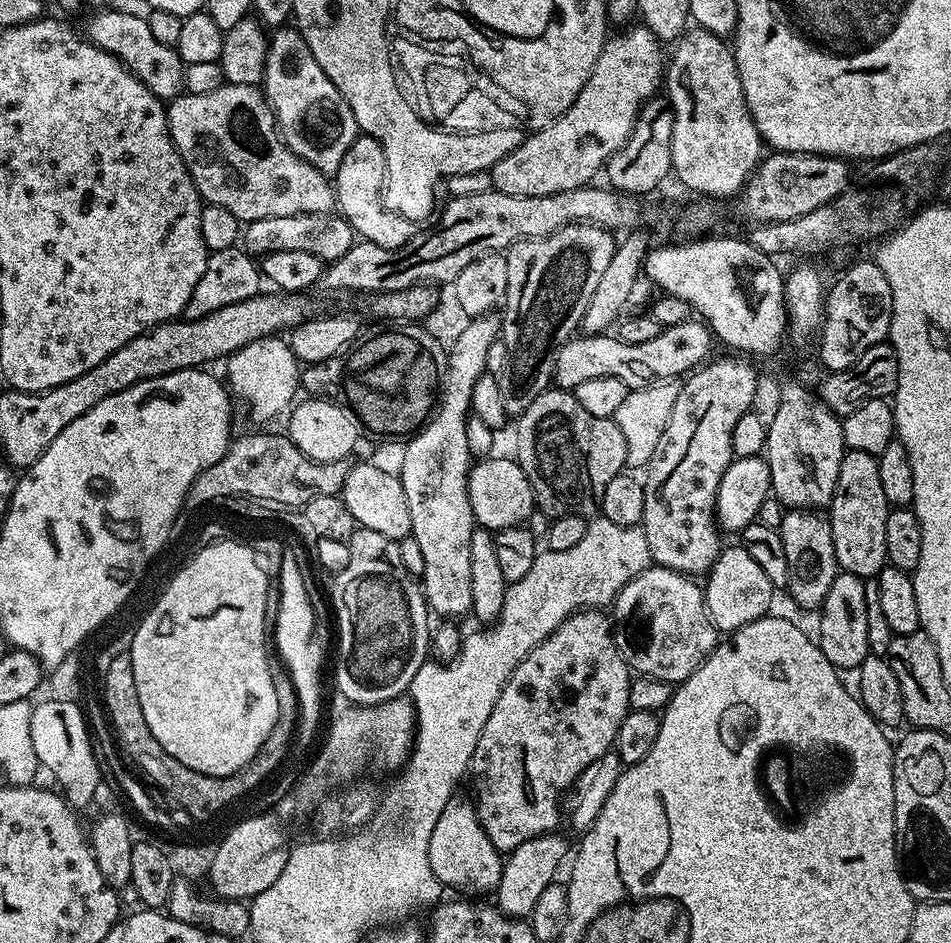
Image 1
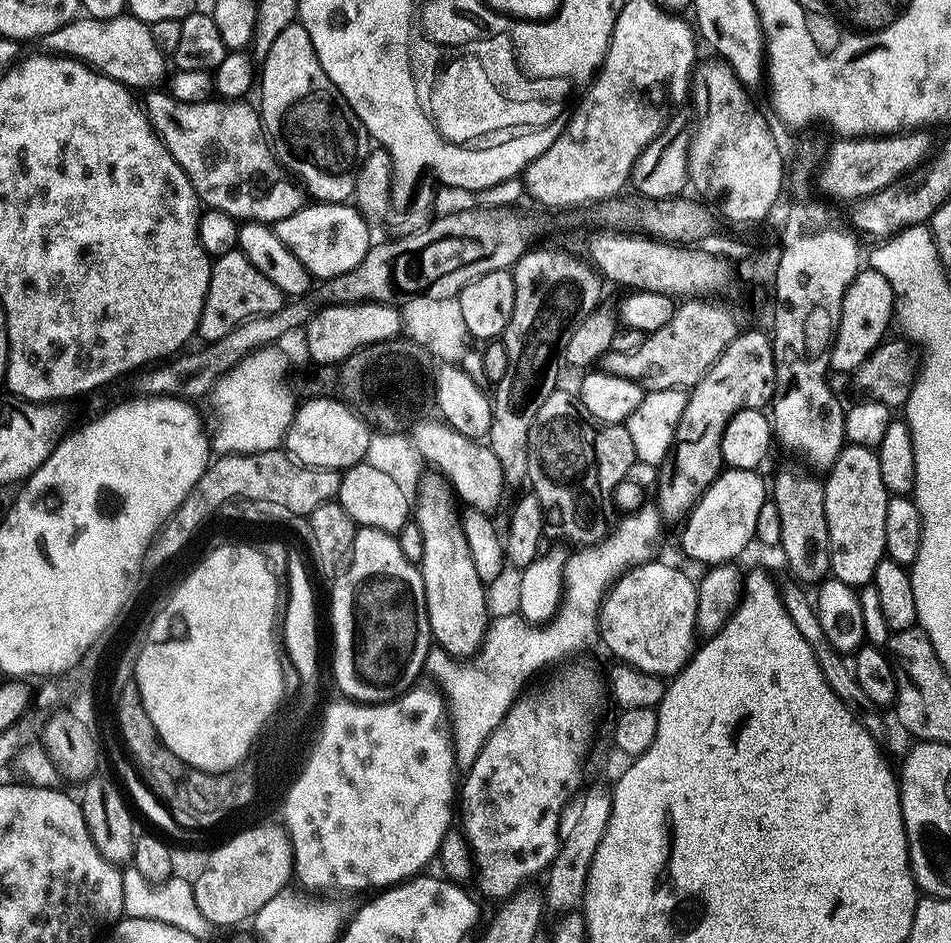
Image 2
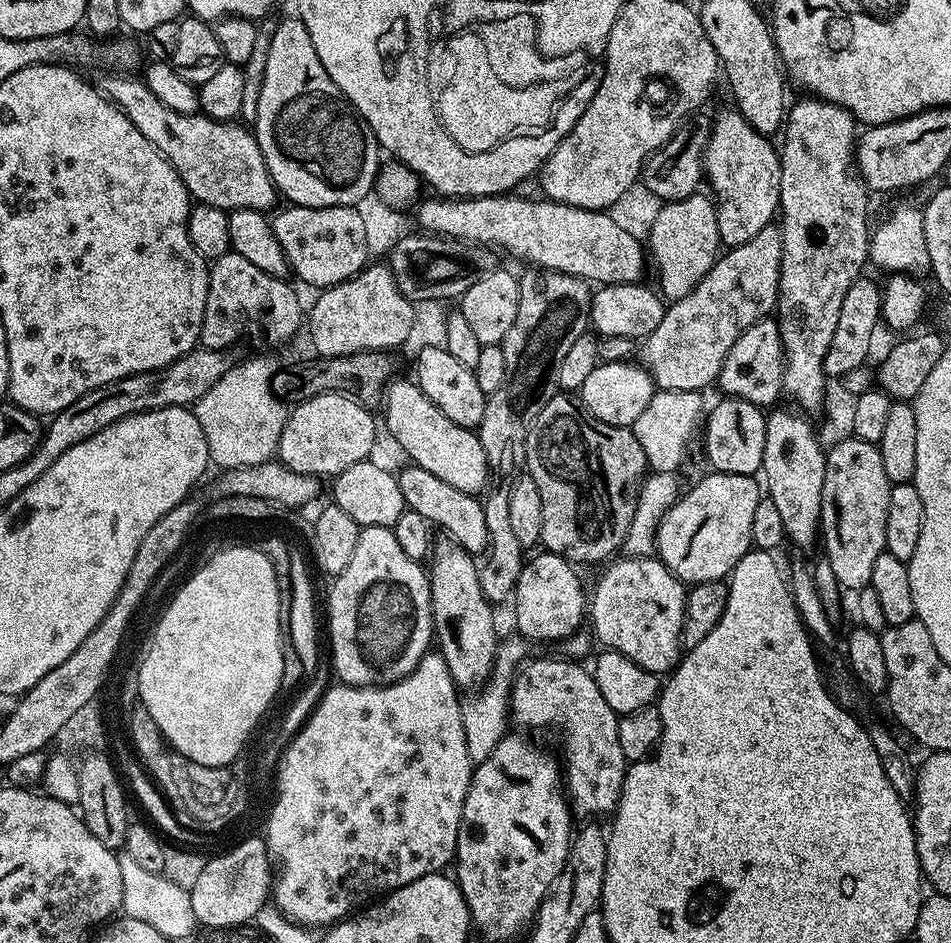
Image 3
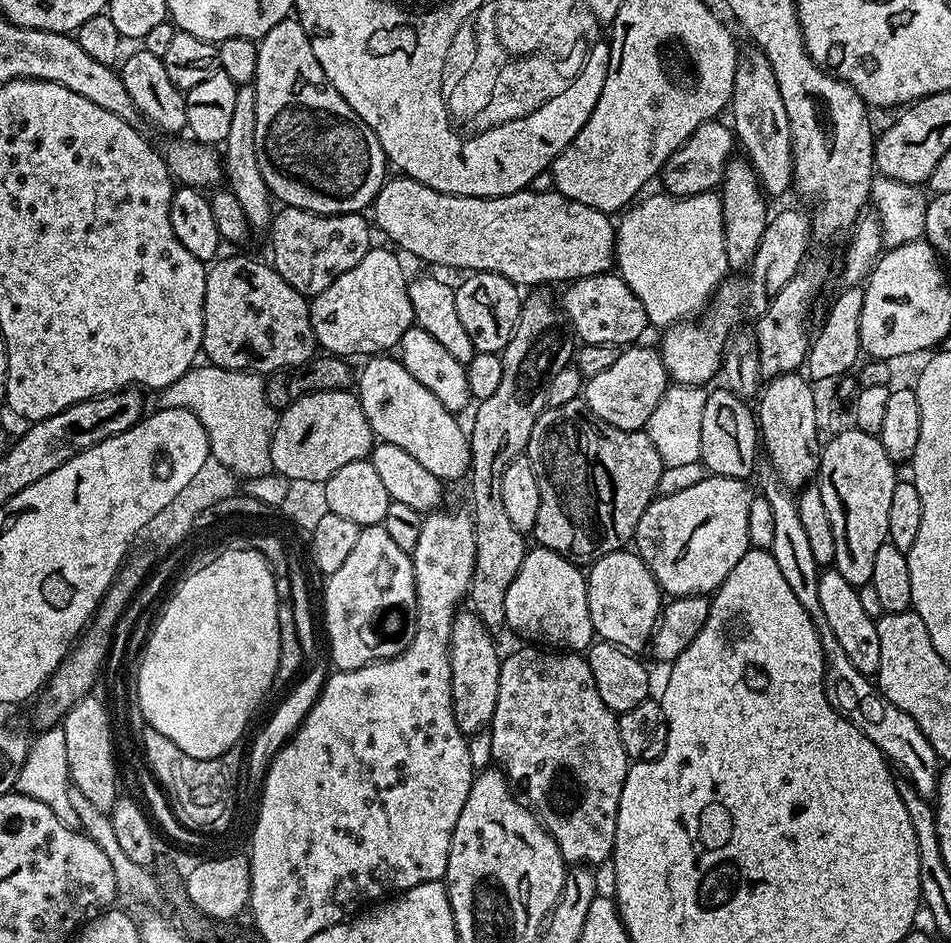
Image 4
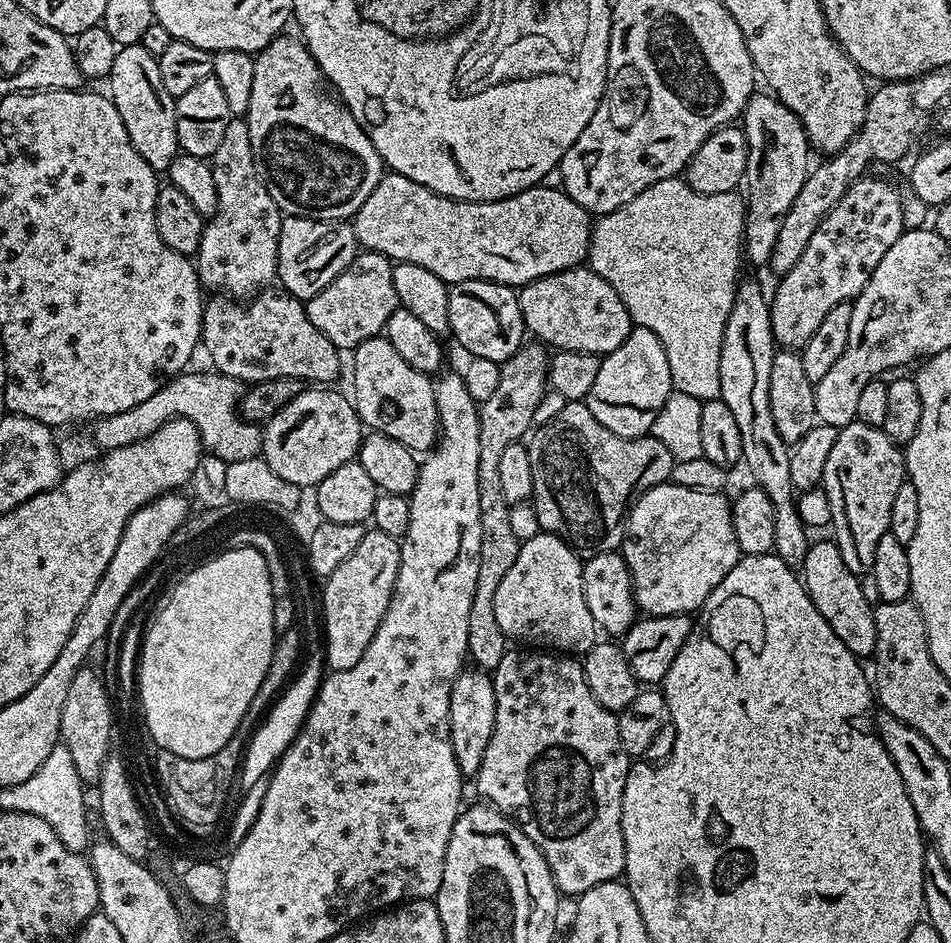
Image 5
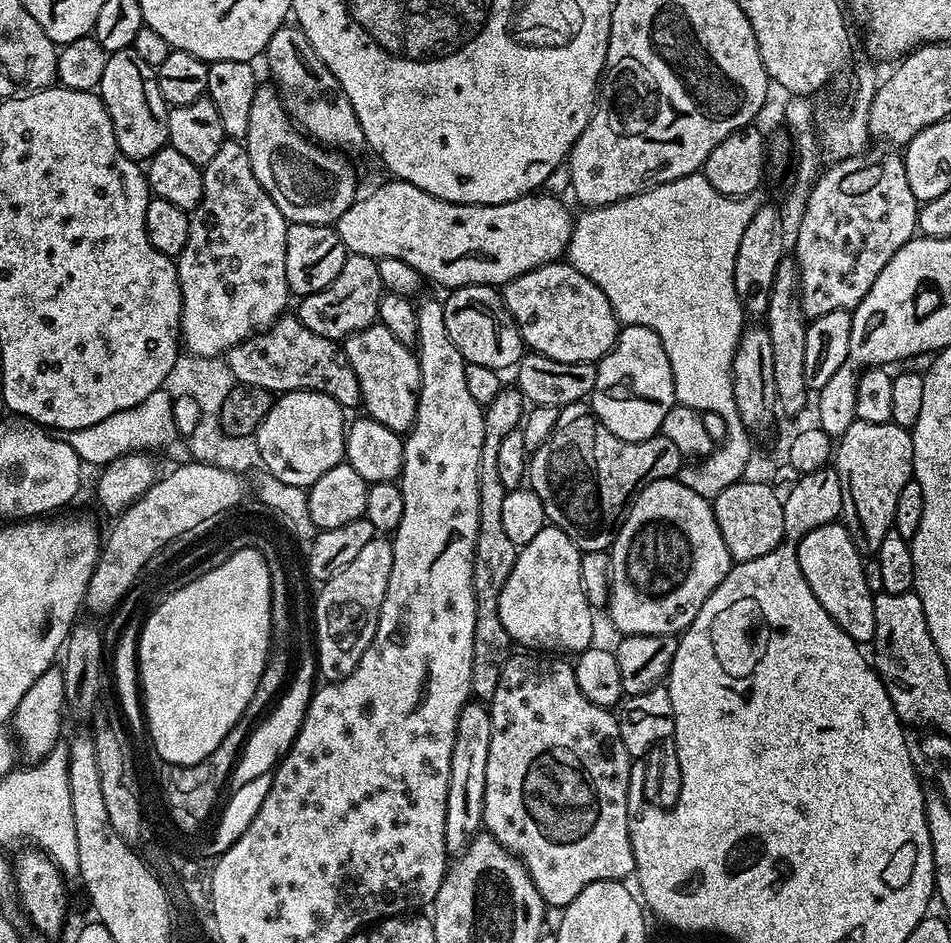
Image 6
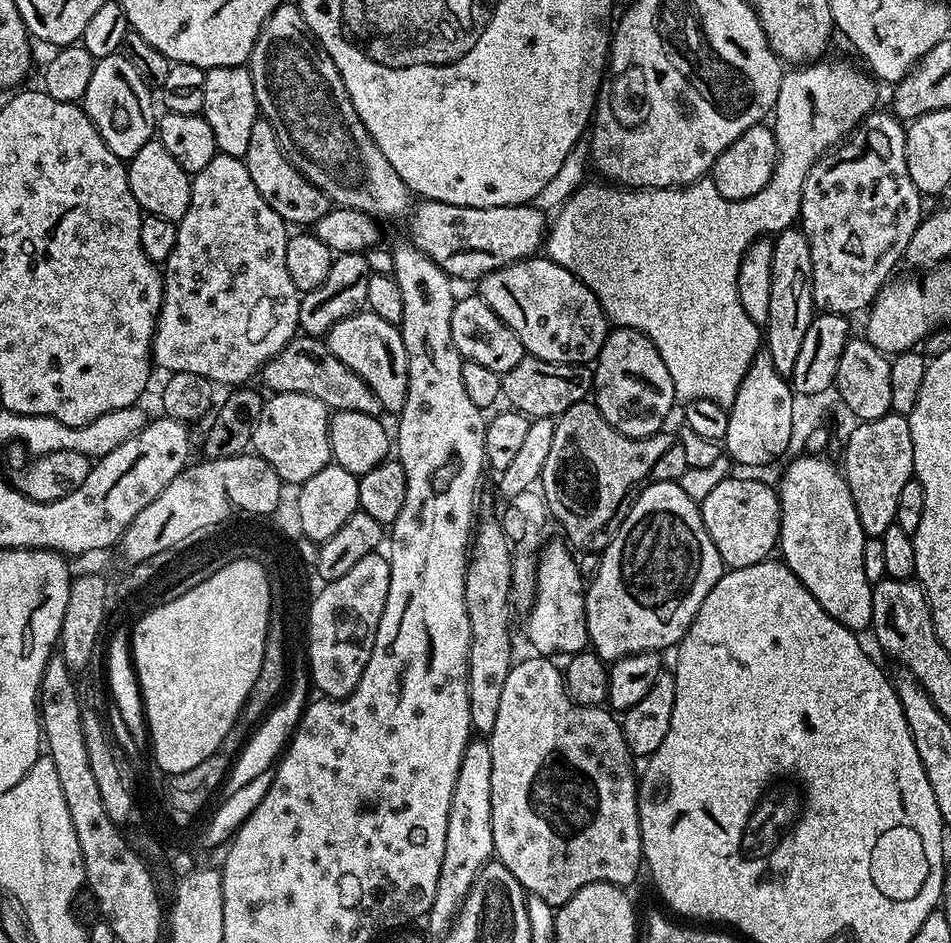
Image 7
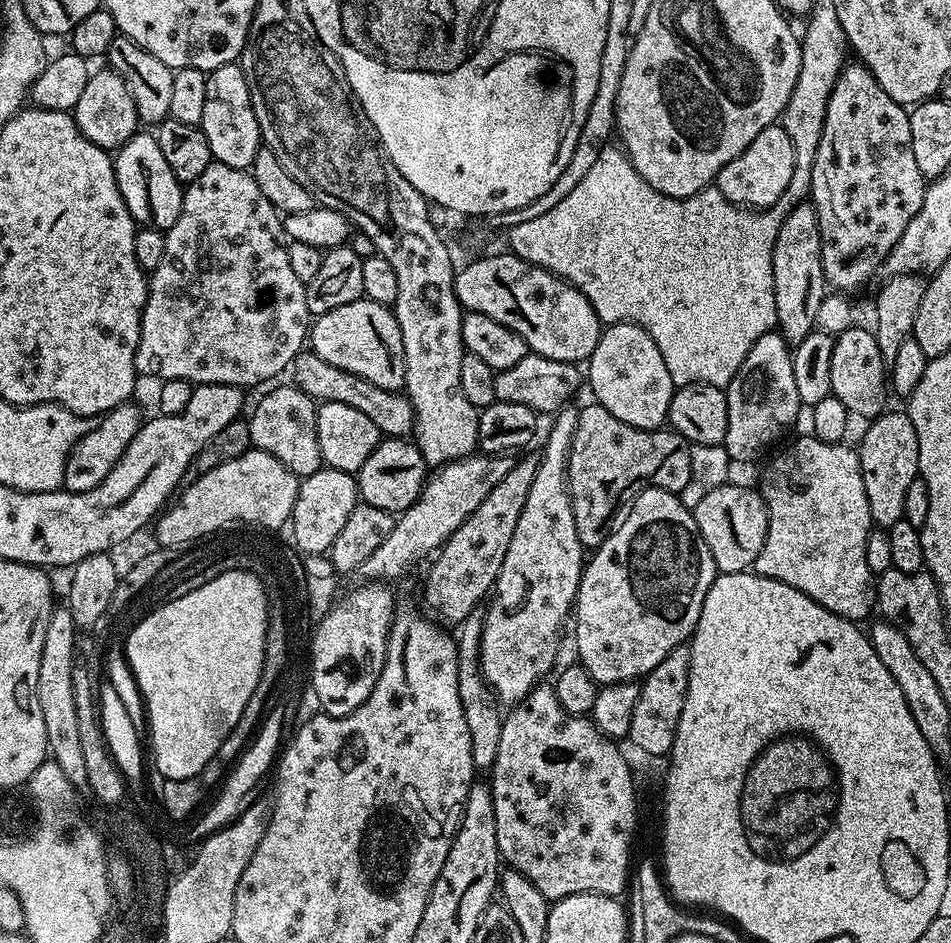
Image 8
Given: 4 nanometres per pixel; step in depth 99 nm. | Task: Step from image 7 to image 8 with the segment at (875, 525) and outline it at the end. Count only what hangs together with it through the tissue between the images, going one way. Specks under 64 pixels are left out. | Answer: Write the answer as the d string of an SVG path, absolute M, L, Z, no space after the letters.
M885 410L869 423L866 438L858 445L862 466L862 486L866 486L866 502L870 502L873 525L888 529L904 518L906 486L920 475L918 462L918 434L914 434L914 422L907 411Z

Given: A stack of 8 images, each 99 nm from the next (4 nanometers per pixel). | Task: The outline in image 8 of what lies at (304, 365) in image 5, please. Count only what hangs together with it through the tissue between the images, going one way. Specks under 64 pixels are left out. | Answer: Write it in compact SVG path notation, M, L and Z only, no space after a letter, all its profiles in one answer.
M310 350L299 352L290 365L290 373L295 387L303 390L307 396L317 402L343 402L345 406L354 406L354 410L366 414L374 426L388 438L408 438L413 435L416 426L416 415L407 395L391 392L382 386L374 386L374 382L366 382L366 378L358 378L358 374L350 374L350 370L338 370L330 366L330 362L322 362L318 354Z

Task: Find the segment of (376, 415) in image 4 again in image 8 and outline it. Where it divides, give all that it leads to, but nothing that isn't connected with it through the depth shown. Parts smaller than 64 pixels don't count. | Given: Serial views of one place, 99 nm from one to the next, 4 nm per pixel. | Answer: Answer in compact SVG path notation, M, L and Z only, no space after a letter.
M361 298L346 302L346 306L338 306L338 310L330 310L330 314L315 317L310 324L310 351L318 354L322 362L330 362L330 366L338 370L350 370L350 374L358 374L358 378L366 378L366 382L374 382L374 386L382 386L391 392L400 392L403 389L402 330L396 321L395 311L389 305Z

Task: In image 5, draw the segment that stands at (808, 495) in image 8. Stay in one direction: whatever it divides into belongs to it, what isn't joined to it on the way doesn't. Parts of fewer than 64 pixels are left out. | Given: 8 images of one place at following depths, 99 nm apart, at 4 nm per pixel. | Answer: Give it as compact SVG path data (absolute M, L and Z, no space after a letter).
M835 539L809 543L808 553L802 569L804 589L814 602L818 614L830 622L830 630L838 634L842 646L850 650L857 658L871 657L876 651L876 627L874 626L874 606L866 602L862 595L860 577L846 566L846 561L838 550Z

